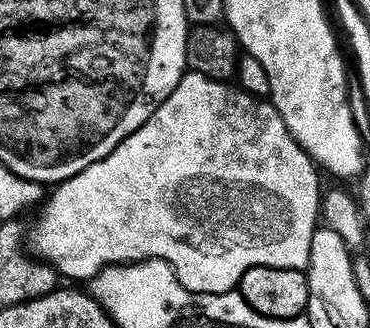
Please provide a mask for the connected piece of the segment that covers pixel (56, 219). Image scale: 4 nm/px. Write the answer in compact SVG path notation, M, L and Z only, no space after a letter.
M194 72L184 73L183 79L177 84L177 88L173 88L171 95L154 110L149 116L149 120L145 124L141 124L141 128L137 128L125 140L121 140L121 144L117 144L117 148L113 148L113 152L109 152L109 156L105 156L101 160L97 160L93 164L89 164L89 168L85 168L81 172L77 172L73 177L67 178L54 187L55 190L50 191L49 197L46 199L43 211L39 214L39 219L35 222L35 227L30 227L29 242L35 245L34 253L38 255L42 261L50 262L64 279L67 278L84 278L90 280L95 275L100 274L107 266L116 264L126 264L129 262L142 262L145 258L160 258L170 264L175 270L175 275L179 277L179 283L187 290L192 290L194 294L224 294L230 290L235 290L239 285L241 276L249 268L254 266L272 266L273 268L289 268L290 270L306 271L307 261L309 260L309 252L311 251L311 241L313 240L313 232L321 218L321 189L319 190L319 174L311 157L295 143L295 138L289 132L289 128L285 128L285 120L281 120L281 116L277 112L277 108L271 105L270 101L257 98L253 94L248 94L246 90L239 89L238 85L228 84L227 82L212 82L211 79L201 76Z

